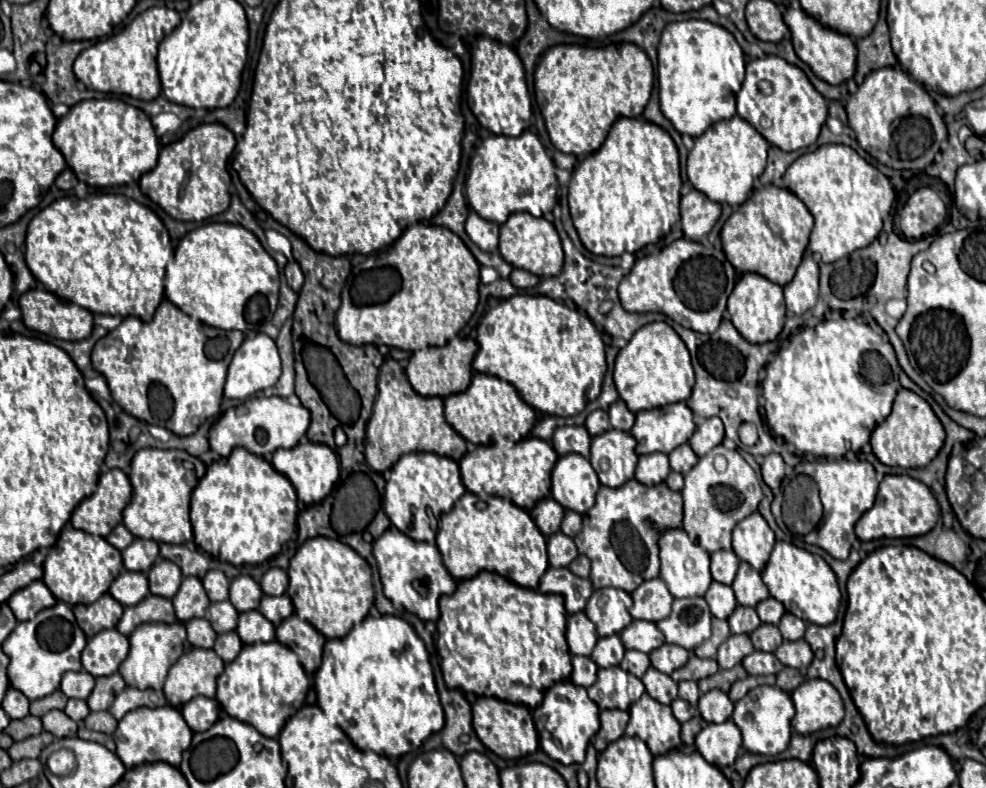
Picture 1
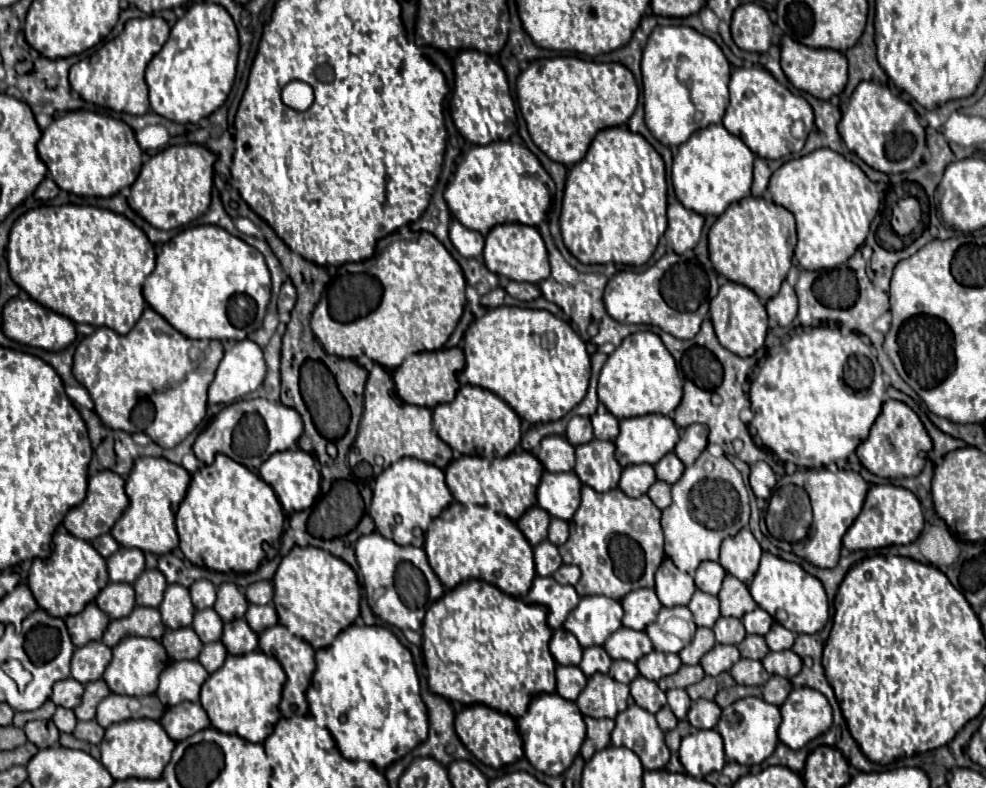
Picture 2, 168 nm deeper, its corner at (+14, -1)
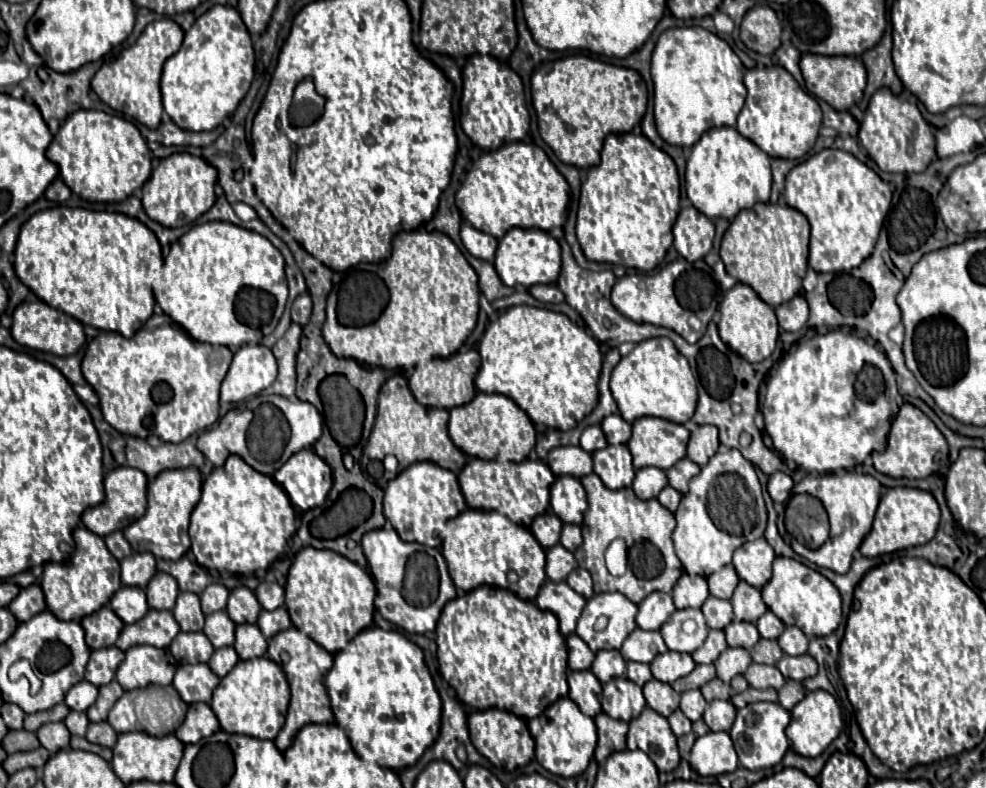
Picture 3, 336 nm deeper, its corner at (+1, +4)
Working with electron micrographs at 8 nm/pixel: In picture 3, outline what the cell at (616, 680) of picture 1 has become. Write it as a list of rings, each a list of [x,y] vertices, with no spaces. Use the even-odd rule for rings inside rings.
[[[611,679],[603,685],[601,705],[609,717],[629,723],[635,719],[633,715],[639,715],[639,711],[643,711],[645,699],[641,687],[635,687],[631,681]]]

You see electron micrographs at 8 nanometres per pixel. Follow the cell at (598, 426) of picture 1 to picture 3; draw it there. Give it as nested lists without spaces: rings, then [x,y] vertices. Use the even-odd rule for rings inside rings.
[[[593,425],[593,427],[587,427],[581,435],[581,447],[587,451],[587,453],[593,453],[597,449],[605,449],[607,447],[607,441],[605,441],[605,435],[601,431],[599,425]]]

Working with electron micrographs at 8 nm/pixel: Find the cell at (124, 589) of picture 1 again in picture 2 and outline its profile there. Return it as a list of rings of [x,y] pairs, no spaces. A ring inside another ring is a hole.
[[[108,582],[96,596],[96,604],[110,618],[128,616],[134,608],[134,588],[126,582]]]

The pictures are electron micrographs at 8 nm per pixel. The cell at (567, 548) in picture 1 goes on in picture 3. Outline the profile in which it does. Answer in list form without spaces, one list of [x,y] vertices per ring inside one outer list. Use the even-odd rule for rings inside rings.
[[[555,545],[547,549],[547,565],[545,573],[551,583],[565,581],[567,575],[577,567],[577,561],[571,551],[567,551],[563,545]]]

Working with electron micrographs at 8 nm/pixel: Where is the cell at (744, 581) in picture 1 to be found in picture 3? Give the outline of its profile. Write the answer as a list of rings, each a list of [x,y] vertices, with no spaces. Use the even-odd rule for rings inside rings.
[[[739,581],[735,589],[731,597],[731,605],[735,611],[735,621],[757,623],[757,619],[767,611],[767,605],[761,599],[761,591],[743,581]]]

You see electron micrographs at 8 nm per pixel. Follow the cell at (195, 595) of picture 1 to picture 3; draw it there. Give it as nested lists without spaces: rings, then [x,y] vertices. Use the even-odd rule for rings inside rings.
[[[189,591],[181,593],[177,597],[177,605],[173,609],[175,621],[179,623],[181,631],[189,633],[189,631],[201,631],[205,625],[205,615],[201,611],[201,603],[197,595],[191,595]]]

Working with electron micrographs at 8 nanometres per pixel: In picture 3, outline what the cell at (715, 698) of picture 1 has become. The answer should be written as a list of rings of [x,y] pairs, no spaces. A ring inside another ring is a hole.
[[[715,701],[709,703],[709,707],[705,709],[703,721],[709,725],[711,731],[729,731],[731,723],[735,721],[735,713],[737,709],[731,701]]]

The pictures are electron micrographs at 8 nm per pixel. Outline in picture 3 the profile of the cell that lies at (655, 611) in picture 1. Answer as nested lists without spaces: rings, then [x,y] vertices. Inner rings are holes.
[[[651,593],[649,597],[643,599],[643,603],[639,605],[639,613],[637,613],[637,625],[645,631],[659,631],[663,623],[667,623],[667,619],[675,613],[675,605],[671,595],[667,593]]]

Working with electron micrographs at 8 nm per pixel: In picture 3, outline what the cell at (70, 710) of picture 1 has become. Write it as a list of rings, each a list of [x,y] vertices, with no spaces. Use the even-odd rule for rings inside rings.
[[[71,711],[71,713],[63,719],[63,723],[65,723],[65,727],[69,729],[71,735],[79,735],[79,737],[85,735],[87,725],[89,725],[87,715],[85,715],[85,713],[79,713],[79,711]]]

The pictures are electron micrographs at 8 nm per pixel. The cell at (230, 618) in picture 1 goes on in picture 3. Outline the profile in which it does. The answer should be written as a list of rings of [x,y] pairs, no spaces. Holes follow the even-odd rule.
[[[217,611],[215,615],[209,615],[205,619],[203,633],[207,635],[207,639],[211,641],[211,645],[215,649],[229,647],[229,645],[233,645],[233,639],[235,639],[235,623],[231,623],[231,619],[225,611]]]

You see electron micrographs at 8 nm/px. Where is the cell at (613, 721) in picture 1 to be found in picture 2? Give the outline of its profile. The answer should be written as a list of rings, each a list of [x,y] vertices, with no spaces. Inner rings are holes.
[[[586,716],[584,722],[586,722],[586,728],[588,728],[586,738],[588,738],[590,744],[594,746],[594,750],[602,750],[602,748],[610,746],[610,732],[612,732],[612,728],[614,728],[614,720]]]

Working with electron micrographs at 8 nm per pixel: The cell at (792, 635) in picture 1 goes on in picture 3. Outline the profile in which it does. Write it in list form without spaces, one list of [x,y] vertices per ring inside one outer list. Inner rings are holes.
[[[785,627],[783,635],[777,639],[781,649],[787,653],[787,655],[805,655],[807,653],[807,645],[809,645],[809,639],[803,635],[801,629],[797,627]]]

